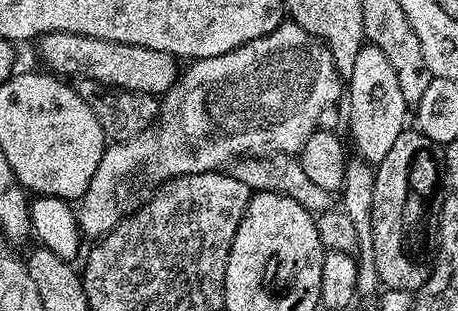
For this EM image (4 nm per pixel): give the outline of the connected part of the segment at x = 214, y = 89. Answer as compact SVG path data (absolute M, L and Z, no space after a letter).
M284 23L280 27L276 27L276 31L272 31L268 35L264 35L260 39L252 39L248 43L244 43L240 47L236 47L232 51L228 51L224 55L216 55L215 57L200 57L193 62L194 65L190 70L183 72L177 84L173 85L160 101L160 119L155 120L149 129L137 137L130 138L127 141L120 141L111 144L103 153L100 159L100 167L96 167L96 175L92 175L92 183L88 183L88 191L80 198L76 205L76 216L78 218L78 228L83 238L101 239L107 233L111 233L116 226L125 221L130 214L137 209L141 209L147 201L150 200L152 194L159 187L172 181L176 177L187 177L193 173L212 173L221 170L223 167L229 166L231 163L241 158L265 157L272 158L276 153L288 153L291 155L301 154L304 143L314 130L319 128L322 112L329 105L334 105L338 101L338 96L343 96L344 81L339 77L336 71L336 63L332 59L330 49L327 45L323 45L317 37L311 35L308 31L304 31L304 27L293 23Z

